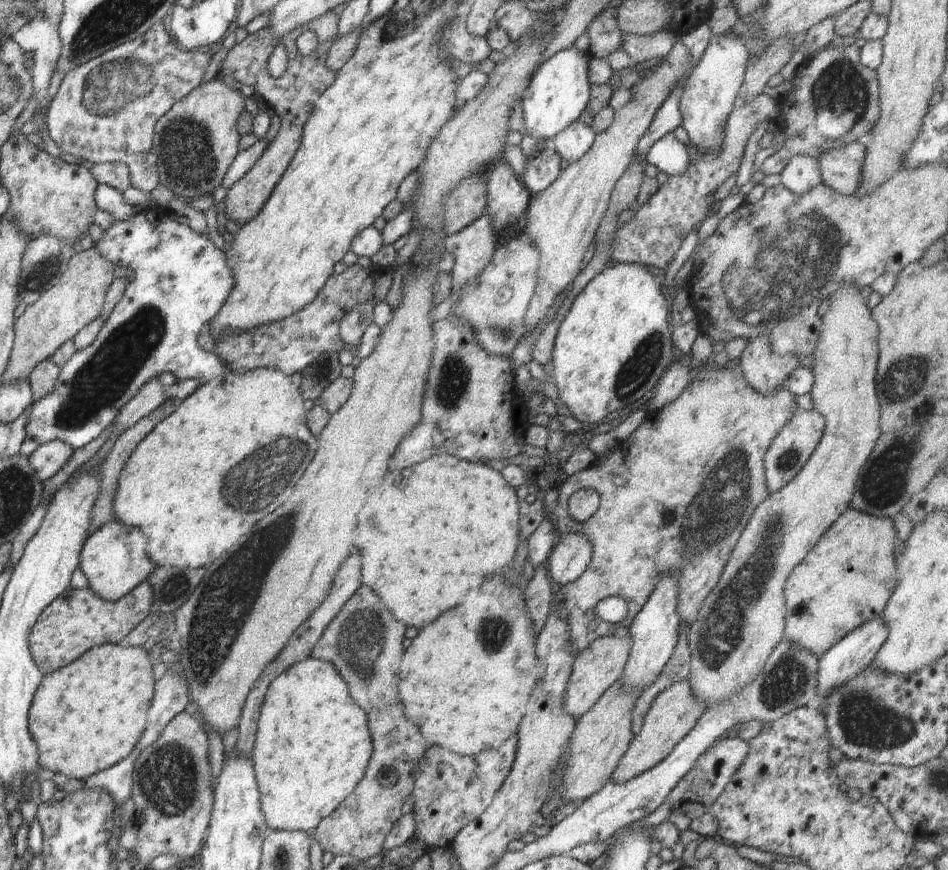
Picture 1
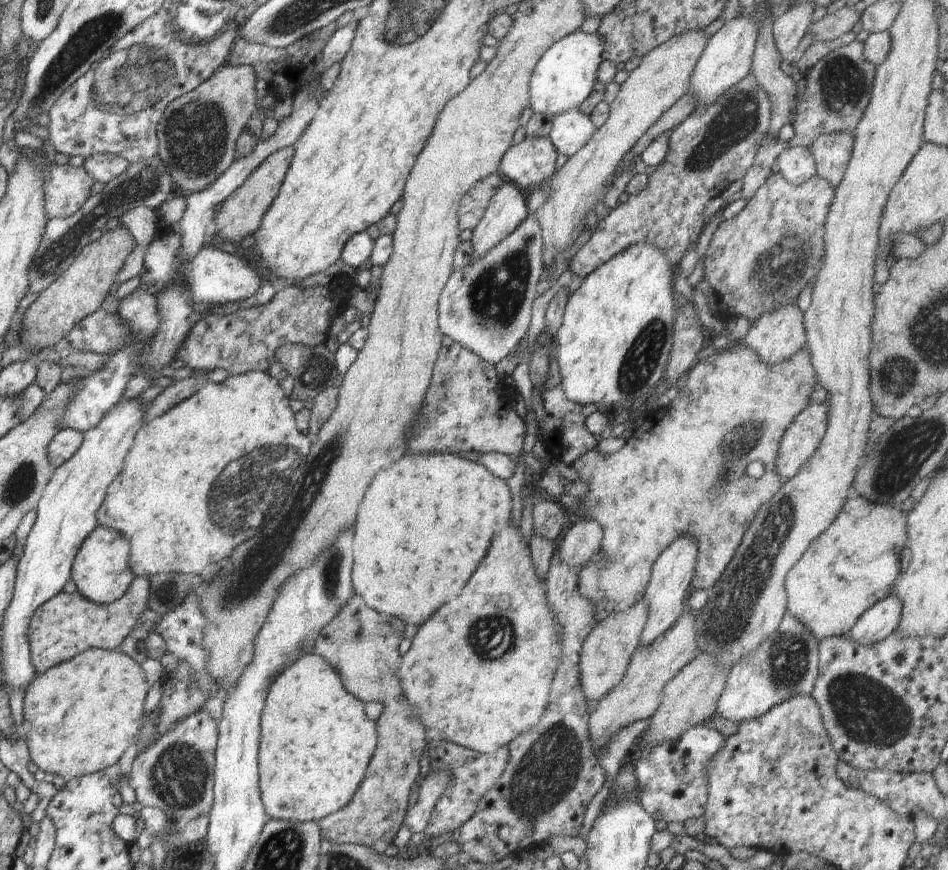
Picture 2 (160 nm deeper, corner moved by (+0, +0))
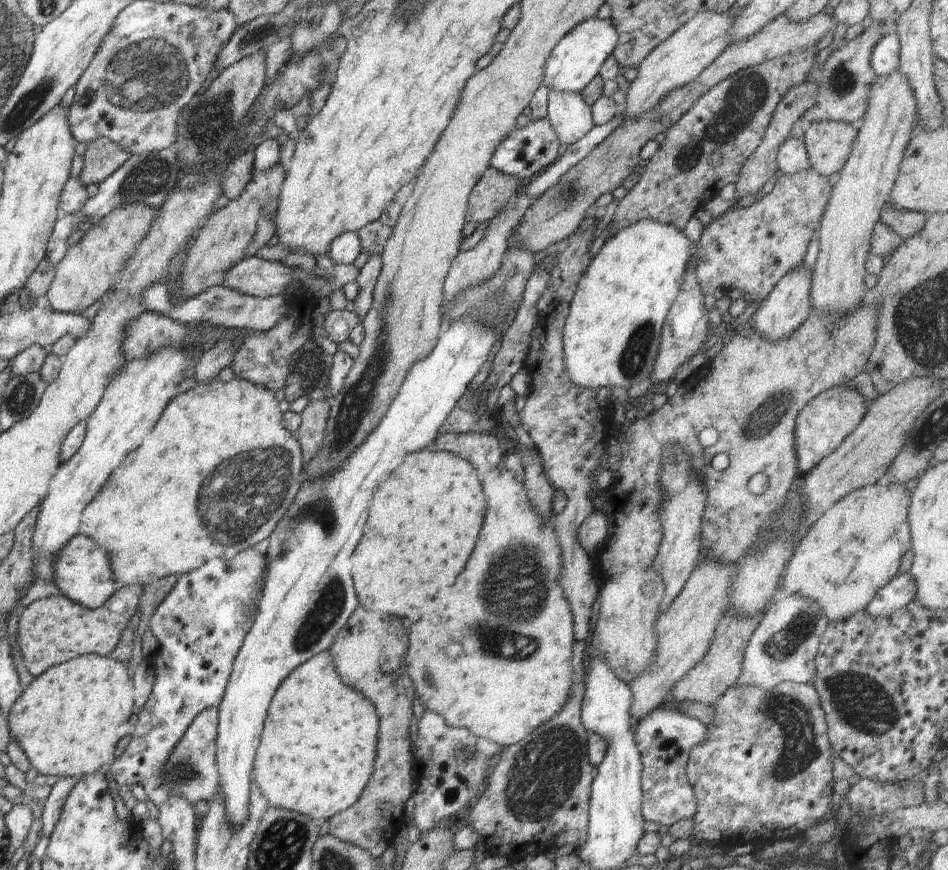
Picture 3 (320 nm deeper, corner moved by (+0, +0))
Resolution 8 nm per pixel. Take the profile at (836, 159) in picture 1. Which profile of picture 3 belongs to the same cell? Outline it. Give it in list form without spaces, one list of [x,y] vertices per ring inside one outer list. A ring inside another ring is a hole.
[[[814,121],[805,128],[805,144],[812,168],[825,177],[840,172],[857,137],[857,126],[842,121]]]

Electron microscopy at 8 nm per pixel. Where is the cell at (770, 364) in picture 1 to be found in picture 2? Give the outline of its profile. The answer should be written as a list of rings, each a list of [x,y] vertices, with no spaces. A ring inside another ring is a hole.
[[[784,304],[776,308],[774,312],[762,314],[762,318],[754,320],[750,326],[748,335],[742,340],[742,343],[756,353],[758,360],[762,360],[766,366],[774,366],[780,362],[790,360],[796,352],[800,352],[806,347],[806,336],[803,328],[803,313],[797,304]]]

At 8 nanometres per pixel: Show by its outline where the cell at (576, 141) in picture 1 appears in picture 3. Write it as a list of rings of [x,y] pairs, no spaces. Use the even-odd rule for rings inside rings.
[[[548,91],[547,117],[561,144],[574,144],[595,126],[591,106],[577,92]]]

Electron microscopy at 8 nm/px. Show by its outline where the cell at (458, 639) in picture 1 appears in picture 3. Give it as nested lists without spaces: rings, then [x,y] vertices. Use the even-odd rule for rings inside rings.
[[[504,463],[481,476],[486,516],[482,532],[476,540],[476,548],[466,562],[466,568],[458,574],[456,584],[448,590],[438,592],[434,600],[434,614],[428,614],[422,618],[422,622],[414,624],[408,638],[410,646],[405,661],[409,677],[416,684],[416,696],[426,709],[436,711],[449,725],[467,728],[472,734],[504,748],[522,742],[532,730],[559,713],[569,699],[574,674],[574,623],[570,603],[559,583],[563,567],[562,549],[553,525],[543,523],[543,518],[528,498],[525,481],[517,473],[504,467]],[[454,636],[464,638],[460,640],[460,650],[450,656],[450,650],[456,648]],[[527,645],[526,656],[522,660],[511,658],[516,650],[520,652]],[[422,678],[438,678],[438,690],[432,690]]]

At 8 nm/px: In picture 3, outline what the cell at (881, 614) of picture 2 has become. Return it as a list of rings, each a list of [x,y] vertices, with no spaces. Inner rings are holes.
[[[910,571],[902,572],[878,590],[865,610],[872,618],[885,617],[914,601],[916,593],[913,574]]]

